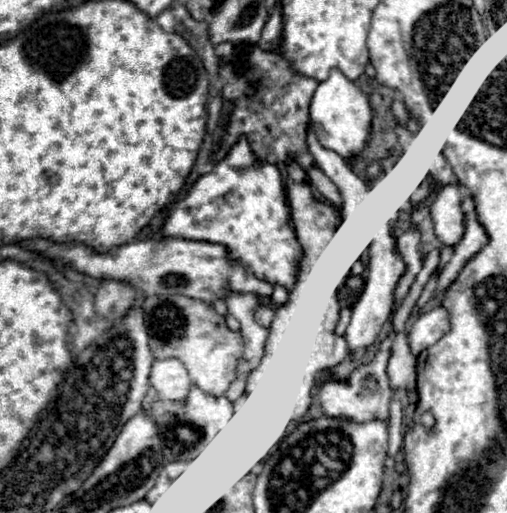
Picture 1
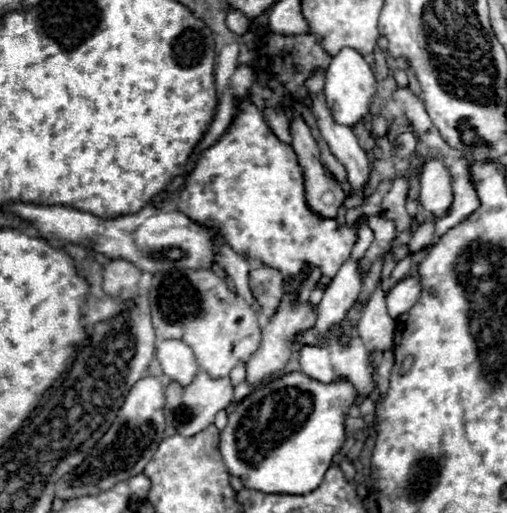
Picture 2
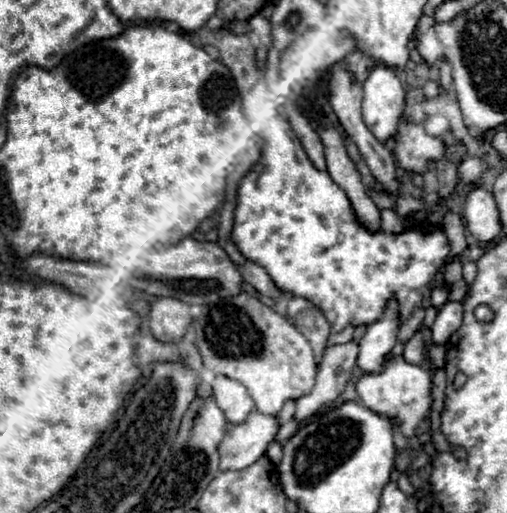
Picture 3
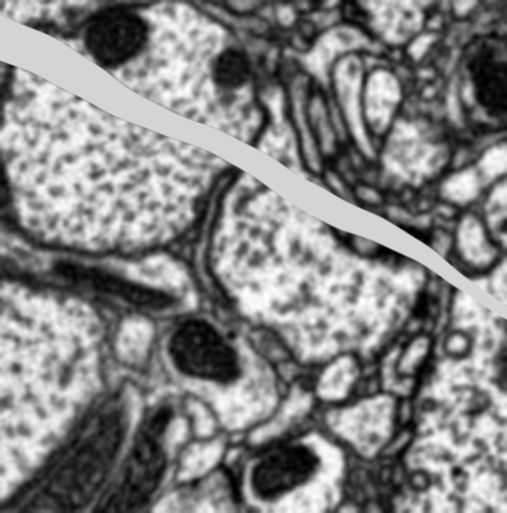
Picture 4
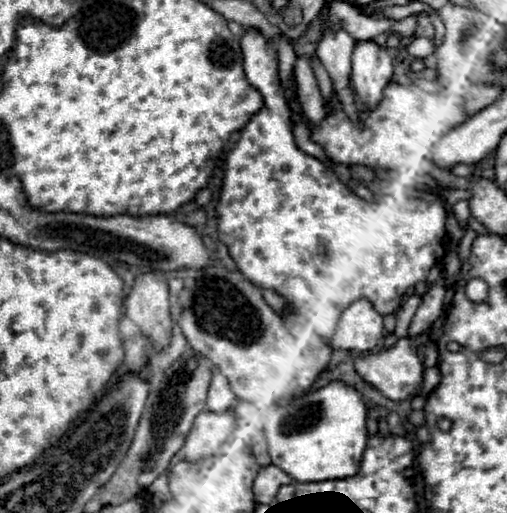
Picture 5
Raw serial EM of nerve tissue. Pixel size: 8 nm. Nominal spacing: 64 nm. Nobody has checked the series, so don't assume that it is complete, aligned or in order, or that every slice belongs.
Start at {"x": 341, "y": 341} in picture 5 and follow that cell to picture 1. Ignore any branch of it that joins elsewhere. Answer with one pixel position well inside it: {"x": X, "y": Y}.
{"x": 385, "y": 267}

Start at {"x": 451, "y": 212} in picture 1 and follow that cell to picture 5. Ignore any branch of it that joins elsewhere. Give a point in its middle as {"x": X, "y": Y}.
{"x": 488, "y": 203}

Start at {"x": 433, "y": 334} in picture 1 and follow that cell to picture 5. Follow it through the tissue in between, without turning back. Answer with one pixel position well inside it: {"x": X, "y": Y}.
{"x": 431, "y": 310}

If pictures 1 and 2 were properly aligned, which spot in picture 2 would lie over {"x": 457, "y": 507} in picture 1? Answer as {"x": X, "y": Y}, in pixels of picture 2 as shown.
{"x": 427, "y": 466}

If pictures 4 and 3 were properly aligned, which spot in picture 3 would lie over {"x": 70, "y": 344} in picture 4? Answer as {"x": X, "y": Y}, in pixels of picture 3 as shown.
{"x": 104, "y": 334}

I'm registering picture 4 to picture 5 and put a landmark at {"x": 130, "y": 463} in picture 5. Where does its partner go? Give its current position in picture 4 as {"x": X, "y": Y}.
{"x": 112, "y": 501}

